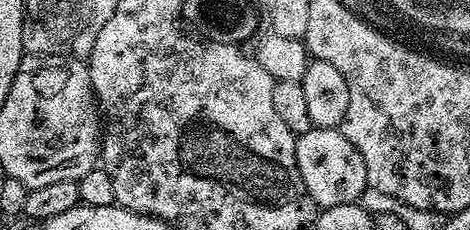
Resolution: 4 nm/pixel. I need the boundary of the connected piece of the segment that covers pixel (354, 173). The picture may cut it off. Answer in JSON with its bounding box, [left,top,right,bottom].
[295,128,368,209]

